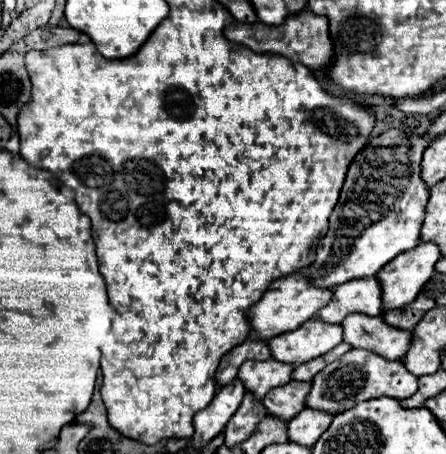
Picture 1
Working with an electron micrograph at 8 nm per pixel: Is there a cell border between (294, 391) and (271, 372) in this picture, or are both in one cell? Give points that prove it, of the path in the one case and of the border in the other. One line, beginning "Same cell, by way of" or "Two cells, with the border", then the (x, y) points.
Two cells, with the border (261, 401), (267, 395), (267, 392), (270, 392), (273, 388), (283, 387), (285, 384), (288, 384), (292, 379)

